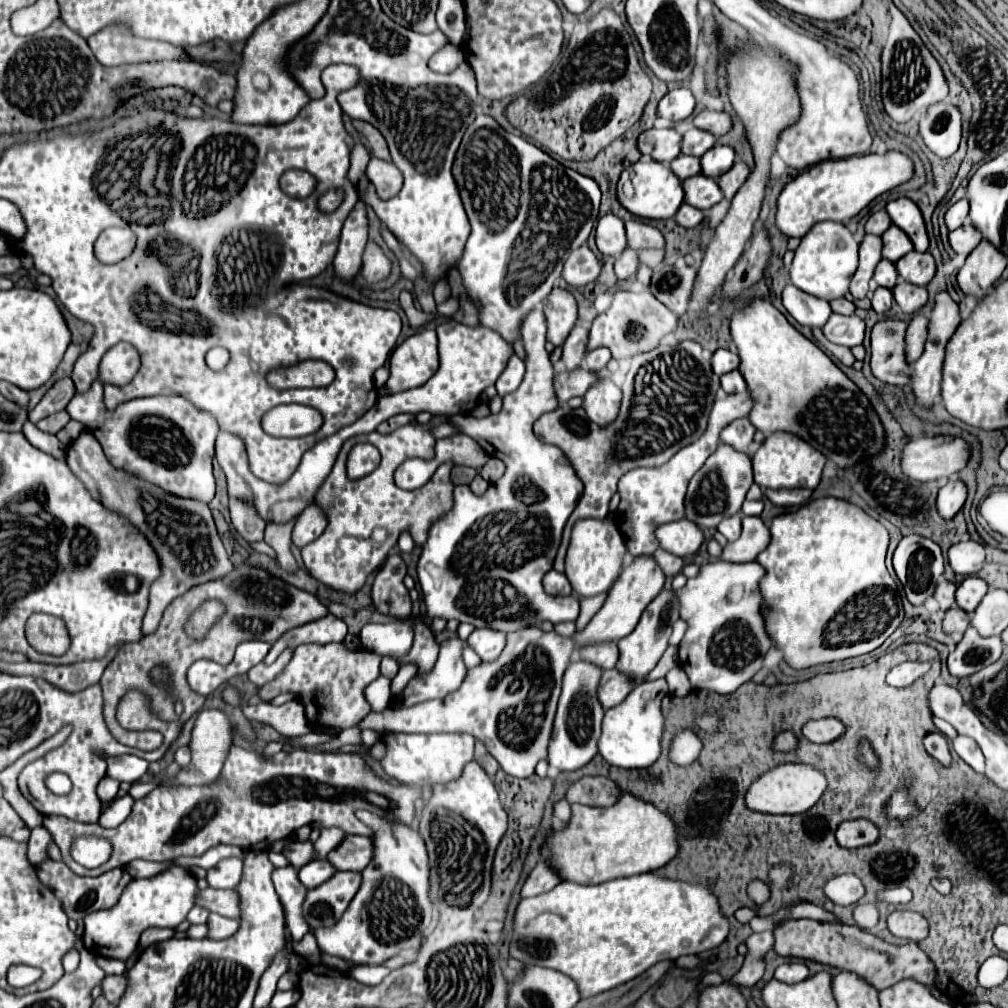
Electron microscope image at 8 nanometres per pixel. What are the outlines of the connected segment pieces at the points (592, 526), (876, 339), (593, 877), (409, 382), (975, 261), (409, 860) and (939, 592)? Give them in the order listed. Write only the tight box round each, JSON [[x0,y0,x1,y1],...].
[[565,520,625,596],[871,320,911,386],[545,794,677,884],[387,330,439,392],[959,242,1007,298],[313,810,433,964],[933,582,957,612]]

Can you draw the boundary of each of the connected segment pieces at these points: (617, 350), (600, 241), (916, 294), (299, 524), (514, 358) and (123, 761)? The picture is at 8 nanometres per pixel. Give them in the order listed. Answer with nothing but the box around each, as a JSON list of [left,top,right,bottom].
[[587,290,679,360],[595,214,627,256],[893,280,927,314],[293,504,325,548],[497,354,525,396],[107,756,149,782]]

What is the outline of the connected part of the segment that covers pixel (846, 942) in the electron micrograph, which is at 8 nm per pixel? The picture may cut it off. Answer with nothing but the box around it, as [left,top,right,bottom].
[773,920,935,992]

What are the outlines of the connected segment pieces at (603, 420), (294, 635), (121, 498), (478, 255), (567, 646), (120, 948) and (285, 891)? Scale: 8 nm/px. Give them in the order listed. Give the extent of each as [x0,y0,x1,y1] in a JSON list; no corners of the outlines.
[[583,376,621,426],[265,614,347,664],[67,432,233,634],[453,114,601,346],[357,626,573,778],[81,866,197,960],[273,866,309,940]]

